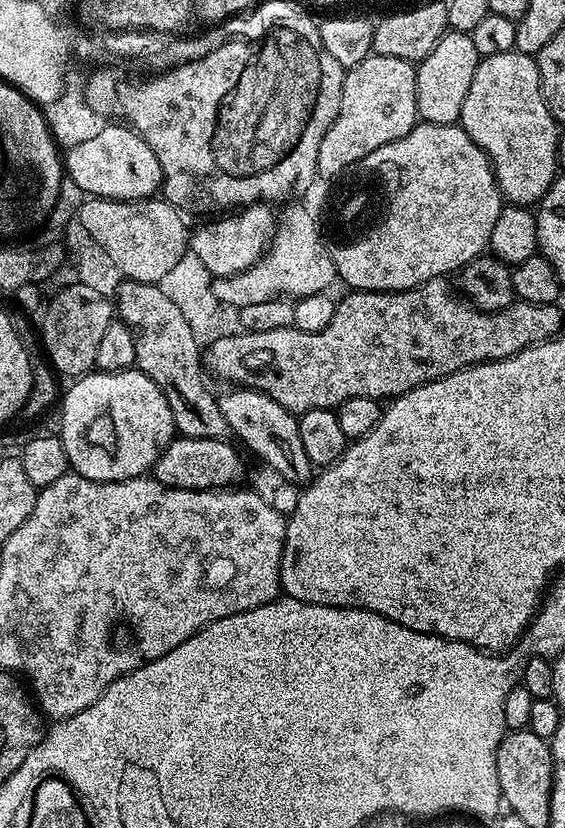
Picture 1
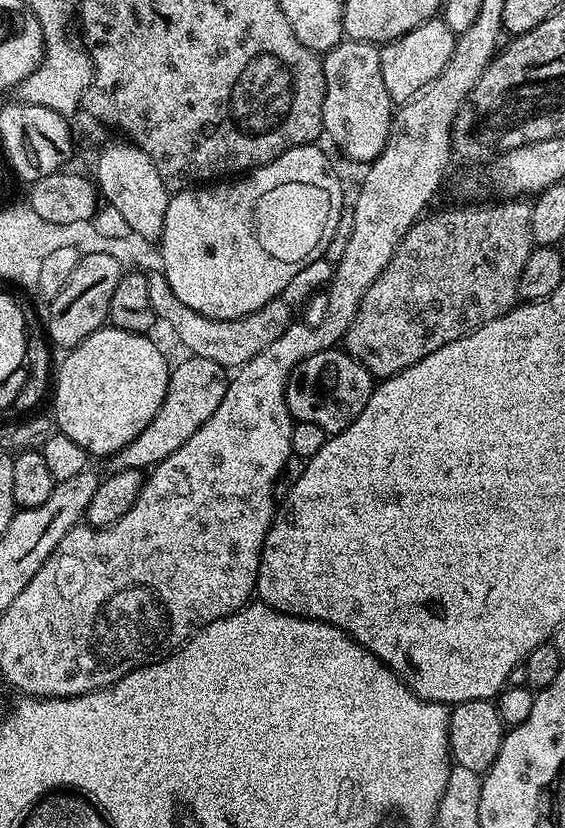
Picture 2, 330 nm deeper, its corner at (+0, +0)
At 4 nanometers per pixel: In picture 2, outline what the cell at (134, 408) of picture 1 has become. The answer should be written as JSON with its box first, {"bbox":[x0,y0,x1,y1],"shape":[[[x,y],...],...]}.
{"bbox":[54,326,170,457],"shape":[[[105,326],[87,336],[77,348],[71,349],[61,364],[59,361],[54,376],[55,427],[64,432],[66,438],[74,438],[74,442],[78,442],[78,446],[85,448],[93,457],[115,457],[127,444],[134,442],[134,438],[138,438],[138,434],[152,424],[166,398],[170,364],[164,361],[159,346],[152,338],[148,334]]]}

